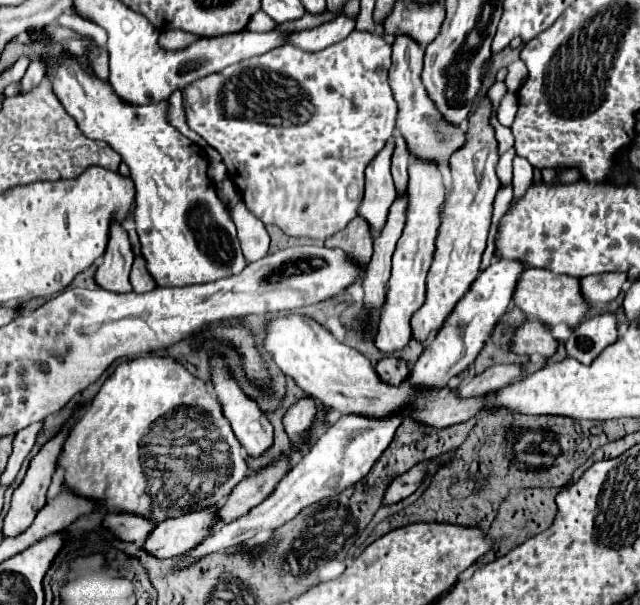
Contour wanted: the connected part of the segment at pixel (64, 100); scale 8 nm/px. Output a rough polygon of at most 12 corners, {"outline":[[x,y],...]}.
{"outline":[[18,39],[88,139],[136,185],[160,287],[246,267],[206,153],[168,99],[122,103],[90,61]]}

